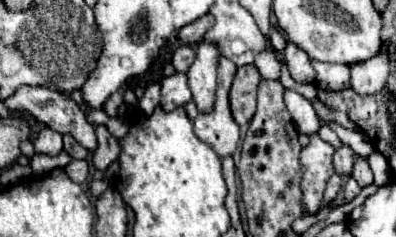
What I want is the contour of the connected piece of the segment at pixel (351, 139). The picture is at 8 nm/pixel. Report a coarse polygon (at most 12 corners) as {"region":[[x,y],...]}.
{"region":[[328,123],[336,135],[358,155],[370,155],[374,147],[362,131],[350,131]]}

